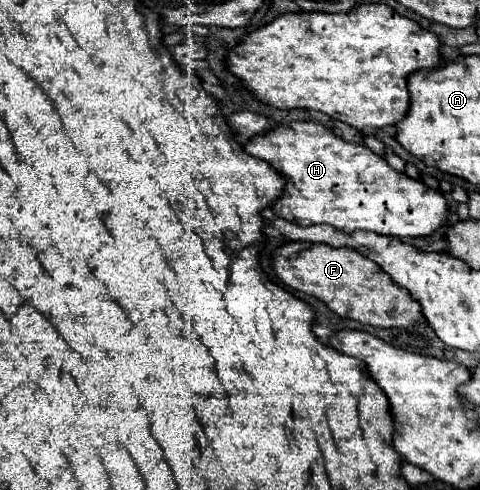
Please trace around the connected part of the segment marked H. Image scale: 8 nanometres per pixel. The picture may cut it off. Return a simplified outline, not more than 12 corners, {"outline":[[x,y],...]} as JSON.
{"outline":[[321,123],[275,125],[245,151],[287,179],[297,225],[427,237],[439,189]]}

